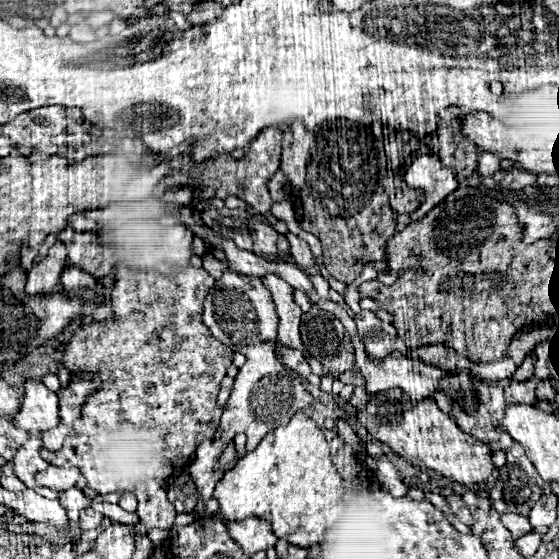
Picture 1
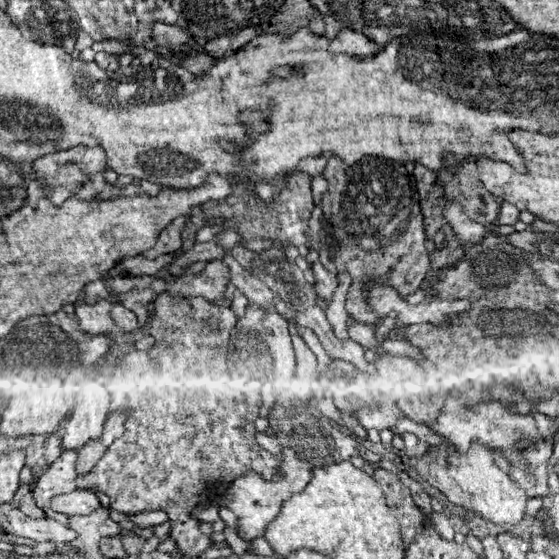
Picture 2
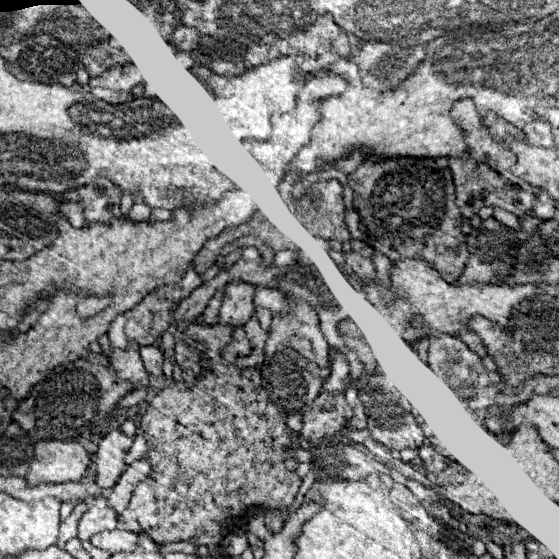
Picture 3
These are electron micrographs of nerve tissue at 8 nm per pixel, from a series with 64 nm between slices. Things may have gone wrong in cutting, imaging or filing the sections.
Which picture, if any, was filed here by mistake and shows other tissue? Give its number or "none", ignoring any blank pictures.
none

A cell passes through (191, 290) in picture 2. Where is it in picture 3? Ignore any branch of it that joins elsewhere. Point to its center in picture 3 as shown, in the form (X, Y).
(237, 310)

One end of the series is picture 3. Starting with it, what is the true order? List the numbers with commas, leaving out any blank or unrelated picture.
3, 2, 1

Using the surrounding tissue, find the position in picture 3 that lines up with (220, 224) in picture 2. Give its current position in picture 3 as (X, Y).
(239, 249)

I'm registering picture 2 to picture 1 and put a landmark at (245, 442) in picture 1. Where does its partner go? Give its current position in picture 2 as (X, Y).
(293, 481)

